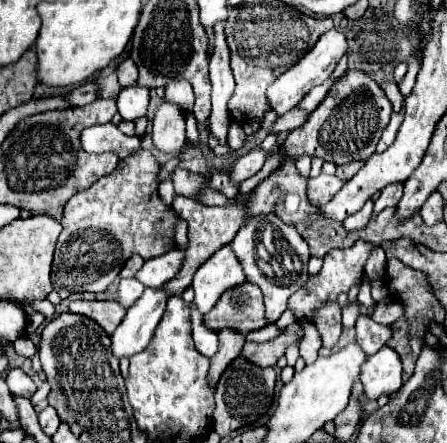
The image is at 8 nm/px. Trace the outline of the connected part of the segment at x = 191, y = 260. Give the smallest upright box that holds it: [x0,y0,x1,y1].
[164,195,246,295]

